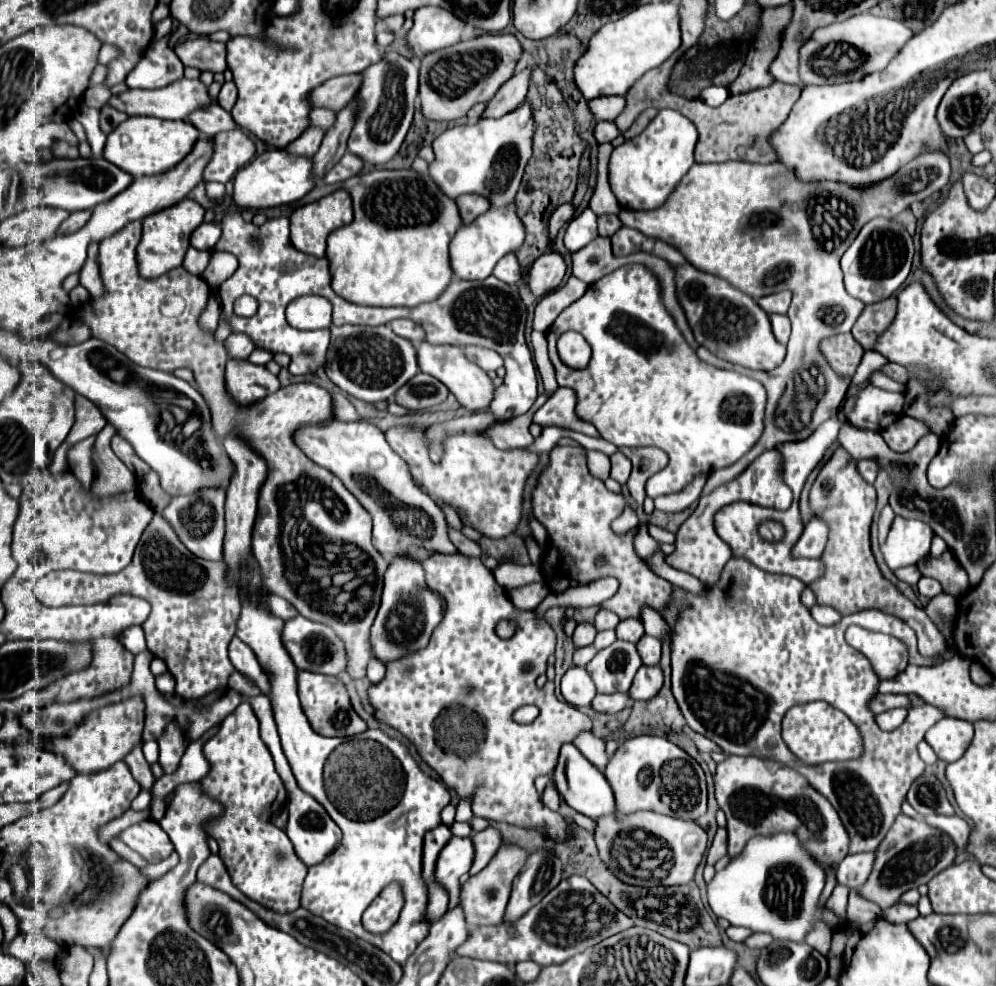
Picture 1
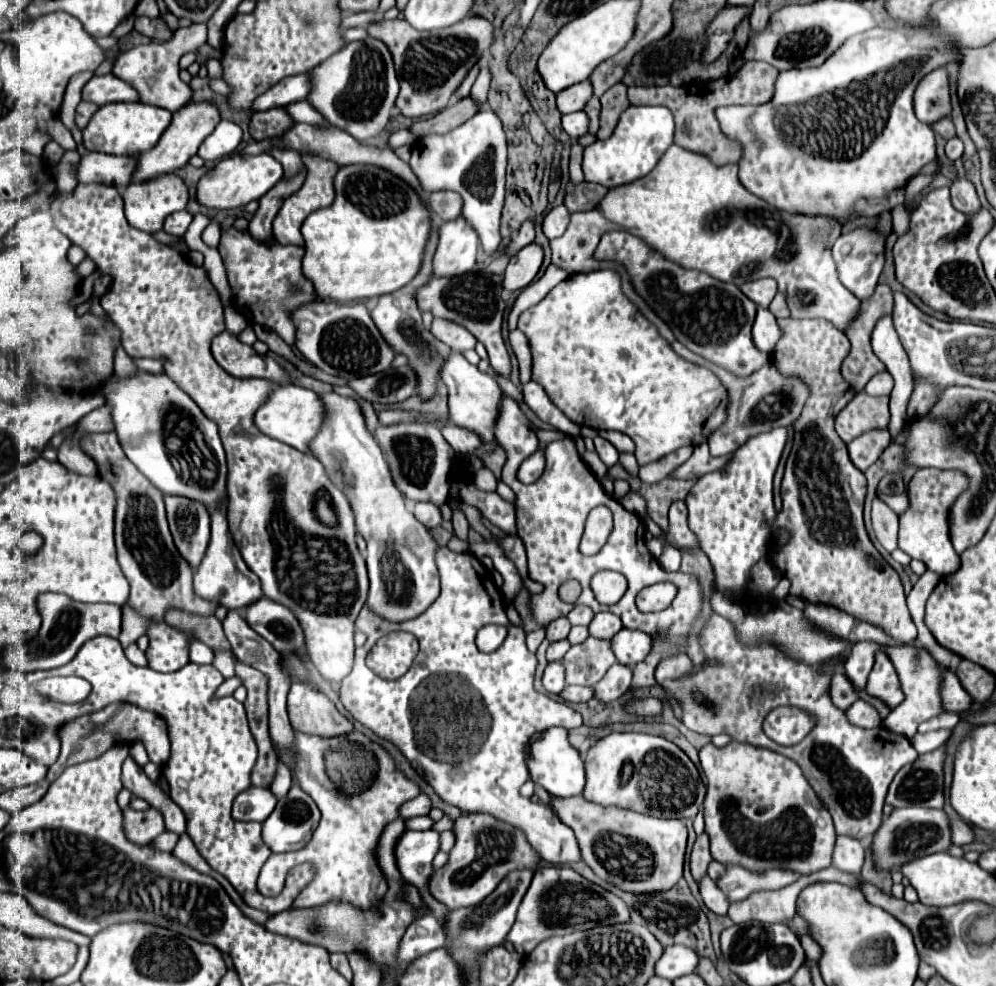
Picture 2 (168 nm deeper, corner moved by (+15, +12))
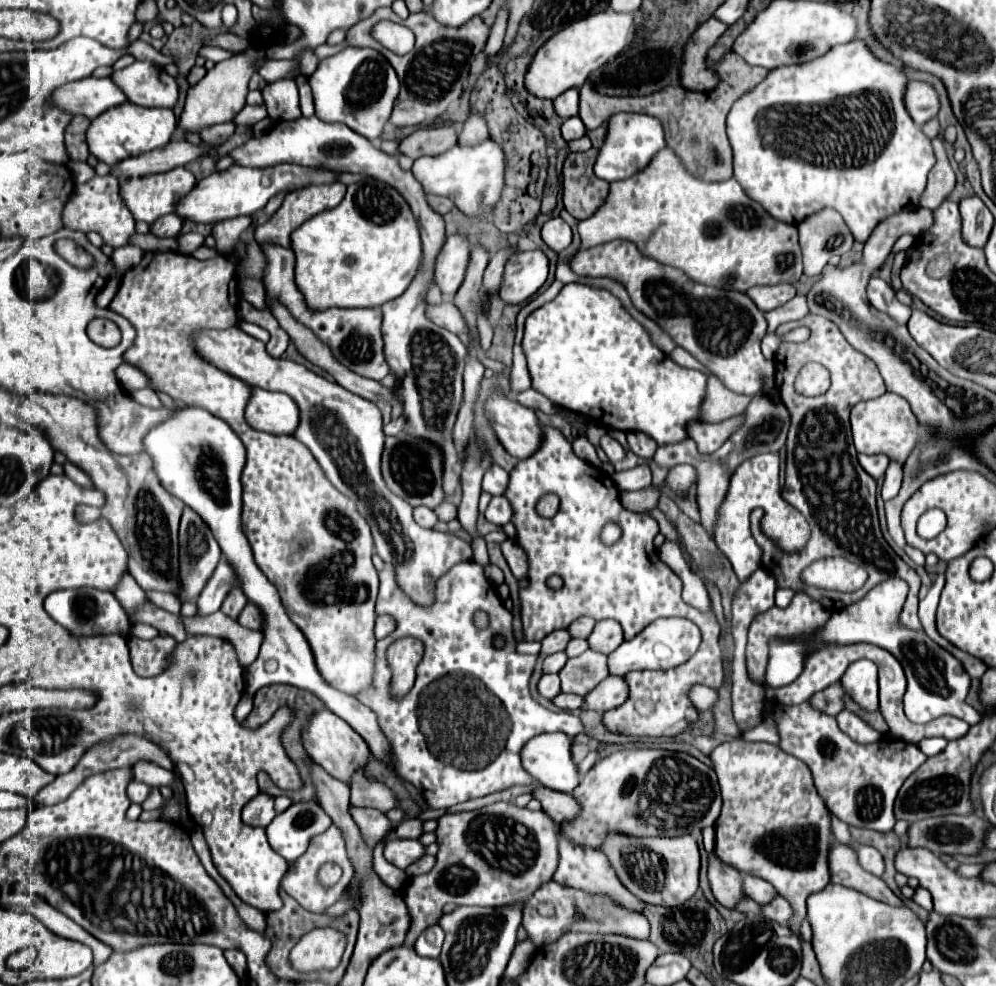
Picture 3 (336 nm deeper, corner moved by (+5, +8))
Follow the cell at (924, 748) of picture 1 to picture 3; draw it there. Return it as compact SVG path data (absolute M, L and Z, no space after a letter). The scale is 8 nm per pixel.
M931 737L931 739L923 739L923 741L917 743L917 745L919 745L919 749L921 749L927 757L933 757L933 755L937 755L937 753L941 753L941 751L945 749L947 739L943 739L943 737Z

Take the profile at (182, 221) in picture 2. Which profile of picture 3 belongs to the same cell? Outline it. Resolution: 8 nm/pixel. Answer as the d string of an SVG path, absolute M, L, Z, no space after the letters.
M169 213L167 217L159 217L159 221L155 221L155 225L151 225L151 233L155 237L177 237L181 231L183 221L179 217L175 217L173 213Z

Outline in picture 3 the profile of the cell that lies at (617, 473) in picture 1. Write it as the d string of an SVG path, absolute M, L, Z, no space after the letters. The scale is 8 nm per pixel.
M603 435L603 437L601 437L601 449L603 449L605 455L611 459L611 463L621 461L623 455L625 455L623 447L619 445L619 441L613 439L613 437L609 437L609 435Z

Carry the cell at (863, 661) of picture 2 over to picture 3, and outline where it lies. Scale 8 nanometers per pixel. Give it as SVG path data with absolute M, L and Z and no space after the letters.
M861 659L853 661L847 671L841 677L841 685L845 693L865 711L877 711L879 709L879 697L877 697L877 667L873 661Z

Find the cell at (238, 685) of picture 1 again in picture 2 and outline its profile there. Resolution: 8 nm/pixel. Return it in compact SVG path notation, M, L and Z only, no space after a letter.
M195 641L195 643L191 645L191 663L197 663L197 665L211 665L213 659L215 659L215 655L213 655L213 651L211 651L205 643Z

